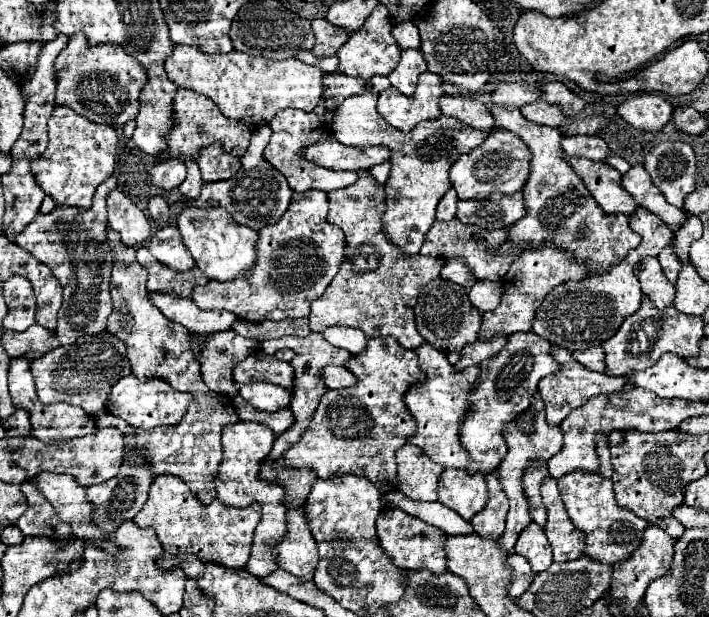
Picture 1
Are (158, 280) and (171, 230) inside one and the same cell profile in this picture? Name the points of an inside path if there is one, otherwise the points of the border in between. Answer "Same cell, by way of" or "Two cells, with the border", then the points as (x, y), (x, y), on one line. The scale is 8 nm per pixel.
Two cells, with the border (146, 245), (159, 262), (168, 266), (171, 270), (175, 270), (175, 272), (184, 272), (196, 267)

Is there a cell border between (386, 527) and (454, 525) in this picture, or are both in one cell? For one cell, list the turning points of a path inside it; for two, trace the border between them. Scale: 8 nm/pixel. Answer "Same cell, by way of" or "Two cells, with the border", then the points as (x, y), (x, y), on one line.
Two cells, with the border (385, 504), (401, 507), (401, 510), (420, 518), (431, 526), (441, 528), (448, 535)

